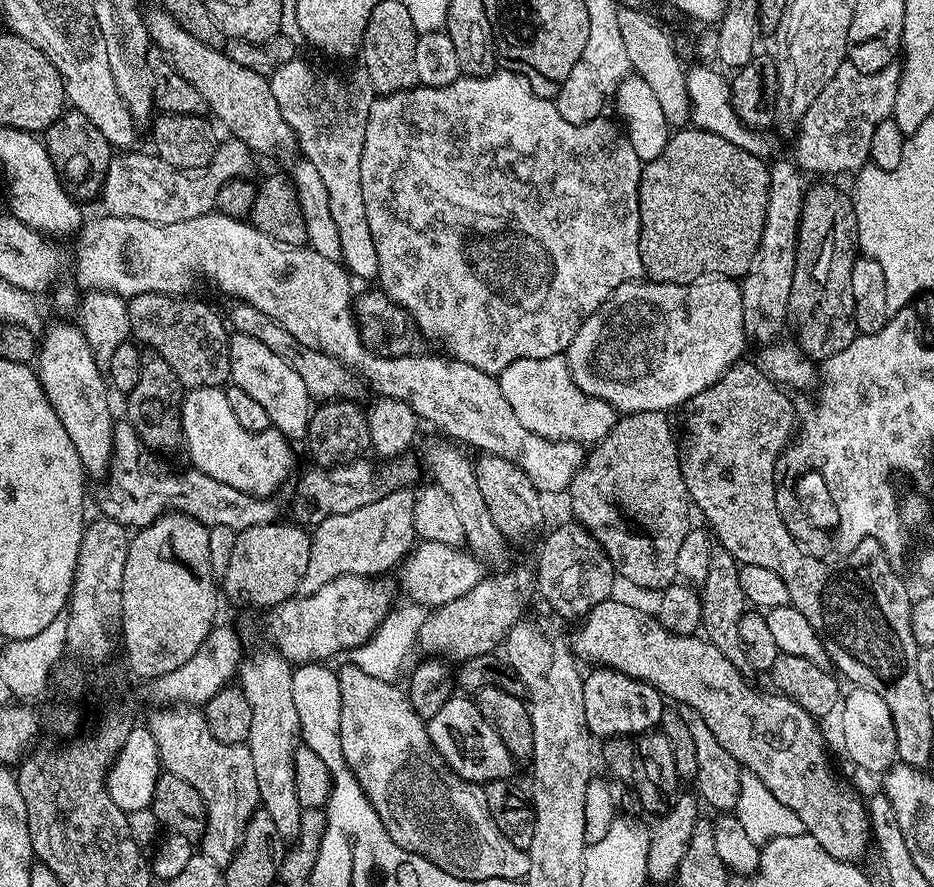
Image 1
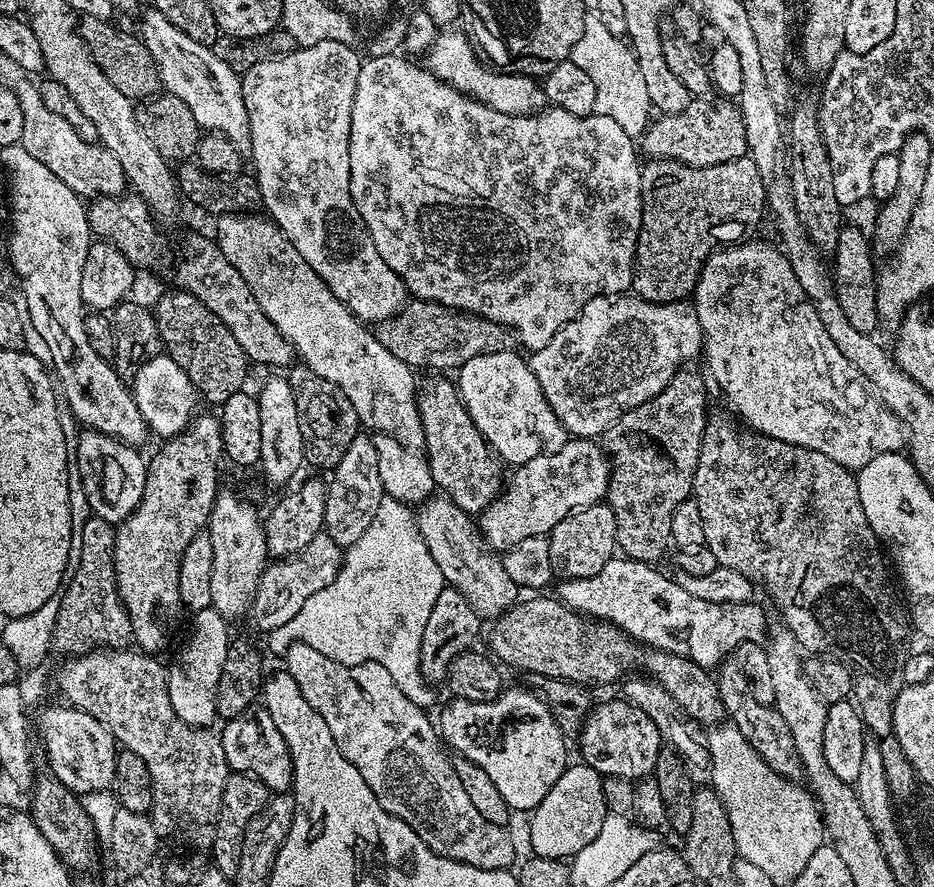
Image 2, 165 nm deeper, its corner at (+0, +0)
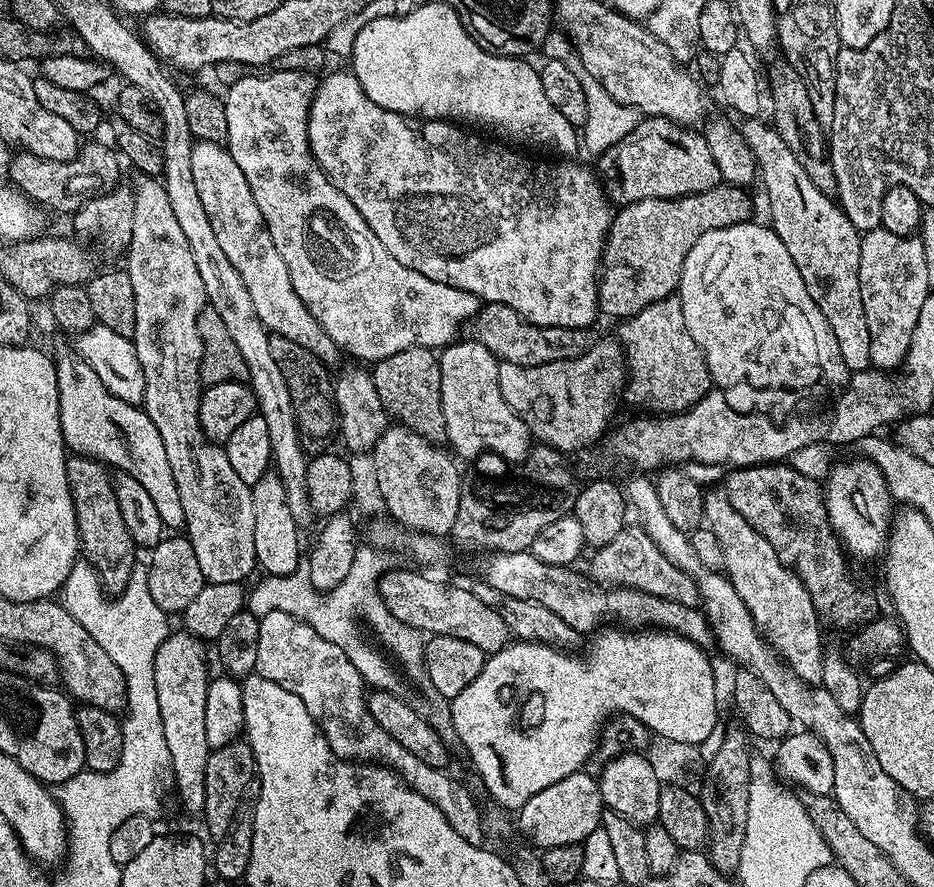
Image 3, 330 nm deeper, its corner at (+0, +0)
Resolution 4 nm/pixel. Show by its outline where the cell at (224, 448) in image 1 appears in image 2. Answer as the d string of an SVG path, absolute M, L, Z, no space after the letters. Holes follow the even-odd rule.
M161 354L151 357L139 365L135 369L134 375L130 380L130 391L134 402L138 406L138 410L142 414L142 418L148 423L148 431L153 437L167 438L177 436L183 428L188 427L192 423L193 416L197 415L198 397L196 395L196 387L190 382L190 378L186 378L186 374L182 370L182 366L178 366L178 362L174 362L167 354Z

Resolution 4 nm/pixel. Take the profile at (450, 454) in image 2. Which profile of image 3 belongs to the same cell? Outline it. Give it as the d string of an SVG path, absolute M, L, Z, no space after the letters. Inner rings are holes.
M407 348L390 358L382 358L371 365L370 375L382 406L393 421L414 430L433 442L447 437L446 418L442 414L442 374L440 358L430 348Z

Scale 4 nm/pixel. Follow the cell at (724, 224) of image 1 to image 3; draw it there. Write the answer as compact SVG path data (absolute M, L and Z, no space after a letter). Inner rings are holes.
M721 182L705 192L679 196L673 200L646 198L623 205L612 217L608 240L604 244L604 259L600 265L598 281L600 312L615 318L627 318L673 295L679 289L682 266L686 262L686 254L690 254L690 246L694 246L694 242L698 242L698 238L710 230L743 224L751 217L748 215L752 212L752 200L748 194L743 188Z

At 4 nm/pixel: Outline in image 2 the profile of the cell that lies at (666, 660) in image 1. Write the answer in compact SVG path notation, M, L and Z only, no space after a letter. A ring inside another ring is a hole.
M548 594L533 595L536 597L525 604L517 602L507 612L491 621L487 651L501 665L509 664L510 667L517 668L517 673L520 674L533 672L559 680L573 680L575 684L585 686L612 684L625 674L645 672L663 686L666 694L670 694L670 698L674 698L678 706L684 708L689 720L708 726L725 719L722 698L709 669L673 652L663 652L657 648L649 650L614 625L585 618L579 612L567 608L558 598L552 597L551 600L544 595Z

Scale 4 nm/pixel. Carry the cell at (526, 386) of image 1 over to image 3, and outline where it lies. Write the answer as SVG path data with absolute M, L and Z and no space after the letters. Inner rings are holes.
M475 338L457 339L439 353L440 373L442 374L442 414L446 418L446 430L448 431L447 443L452 443L451 451L457 457L480 456L483 452L493 452L504 460L516 460L522 462L528 457L528 453L534 444L534 437L524 425L524 420L508 405L506 398L502 398L502 390L498 386L498 374L496 373L498 361L496 355L486 346L482 346Z

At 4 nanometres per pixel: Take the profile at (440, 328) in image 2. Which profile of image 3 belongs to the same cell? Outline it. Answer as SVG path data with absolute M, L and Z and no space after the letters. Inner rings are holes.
M485 303L471 321L471 335L486 350L496 355L497 361L514 366L542 366L546 362L572 360L588 349L589 333L583 328L563 328L562 326L538 326L510 310L505 304Z

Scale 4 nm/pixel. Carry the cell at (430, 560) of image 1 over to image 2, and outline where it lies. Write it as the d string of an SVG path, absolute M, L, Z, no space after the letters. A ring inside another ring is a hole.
M572 438L554 454L542 454L538 458L530 458L530 462L515 465L512 481L507 481L506 490L479 513L478 529L487 547L493 553L503 554L508 549L518 546L531 536L547 536L562 518L572 512L588 508L592 504L603 501L608 495L608 477L610 460L605 449L592 438Z

